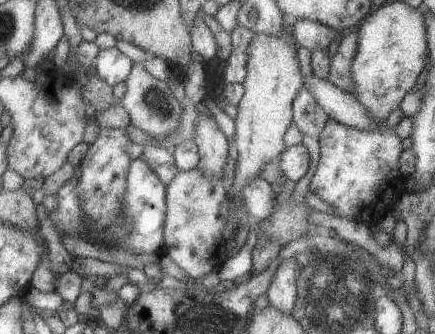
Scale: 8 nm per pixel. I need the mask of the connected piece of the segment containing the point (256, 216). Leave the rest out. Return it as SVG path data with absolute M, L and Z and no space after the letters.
M262 177L253 178L241 193L244 208L252 220L261 221L275 209L275 190Z

